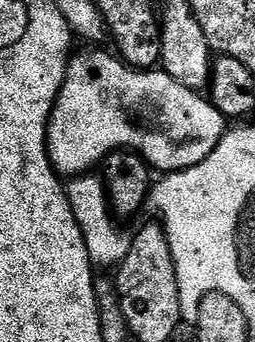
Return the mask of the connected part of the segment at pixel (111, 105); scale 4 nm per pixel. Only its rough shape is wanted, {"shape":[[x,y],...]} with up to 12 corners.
{"shape":[[72,56],[49,114],[53,170],[111,151],[157,173],[211,157],[227,119],[166,71]]}

